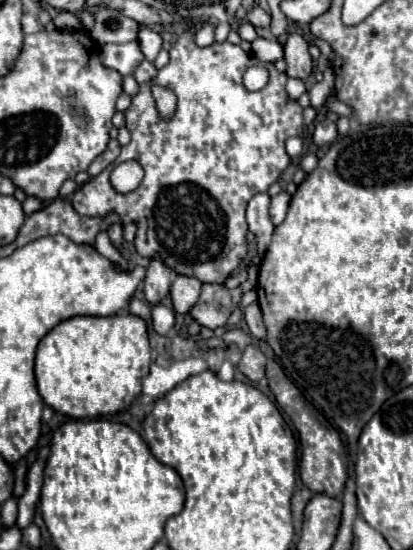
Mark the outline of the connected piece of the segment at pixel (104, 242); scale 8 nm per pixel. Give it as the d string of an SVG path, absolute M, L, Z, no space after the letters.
M102 231L97 235L95 248L101 255L108 258L113 263L118 263L123 271L128 271L126 260L122 257L119 251L114 248L106 231Z

